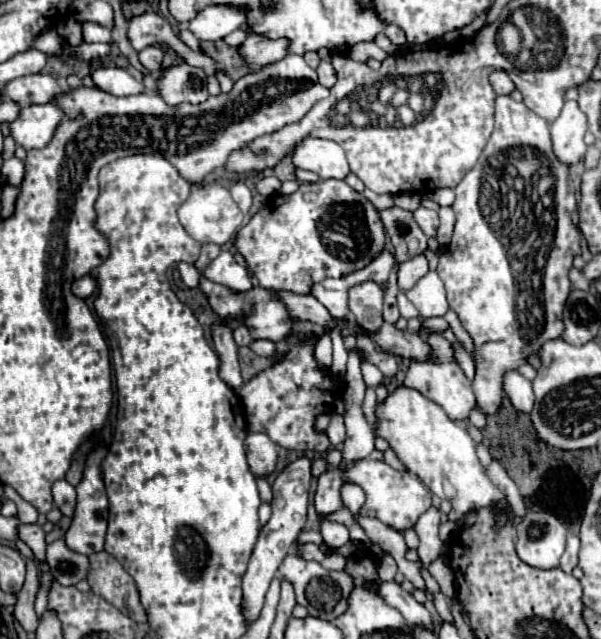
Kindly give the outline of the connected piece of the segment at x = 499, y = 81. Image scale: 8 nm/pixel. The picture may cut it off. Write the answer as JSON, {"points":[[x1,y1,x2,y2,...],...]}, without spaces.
{"points":[[493,71,489,81,497,95,509,95,515,89,515,83,509,79,509,75,505,71]]}

